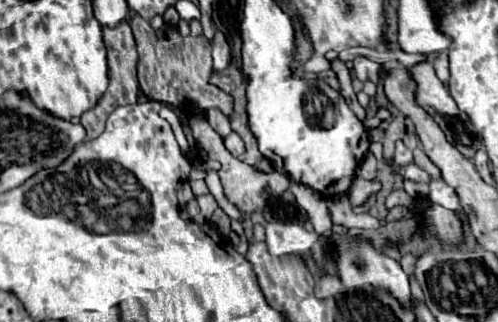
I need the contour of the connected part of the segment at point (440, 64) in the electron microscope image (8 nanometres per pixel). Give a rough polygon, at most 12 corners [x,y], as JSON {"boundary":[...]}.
{"boundary":[[443,51],[435,59],[437,77],[447,83],[449,81],[449,61]]}

